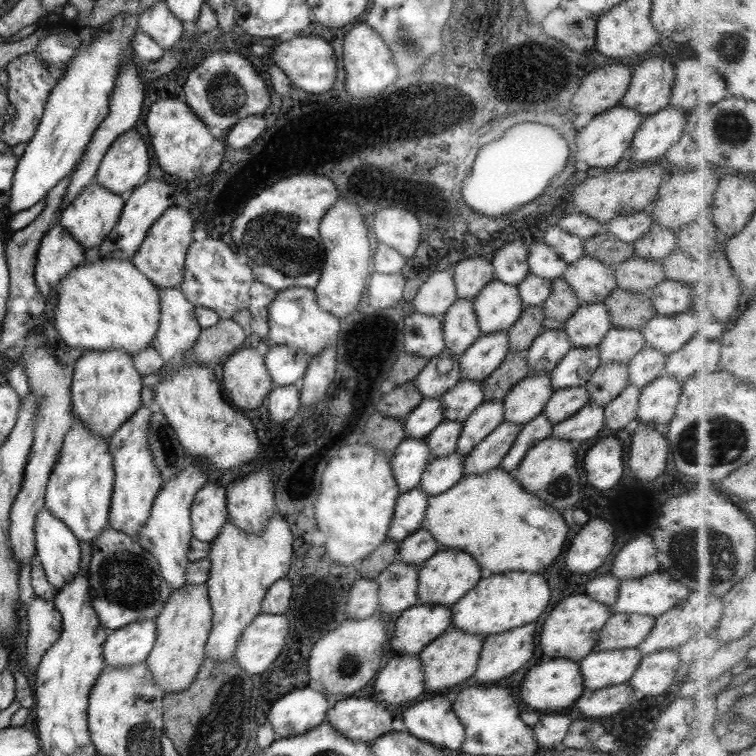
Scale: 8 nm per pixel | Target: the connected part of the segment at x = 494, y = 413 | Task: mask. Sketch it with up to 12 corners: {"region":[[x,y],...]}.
{"region":[[503,402],[463,419],[455,453],[466,456],[503,420]]}

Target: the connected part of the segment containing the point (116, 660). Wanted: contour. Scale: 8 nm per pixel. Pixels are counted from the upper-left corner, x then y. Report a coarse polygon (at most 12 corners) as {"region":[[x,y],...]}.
{"region":[[141,620],[106,634],[104,665],[146,660],[155,621]]}

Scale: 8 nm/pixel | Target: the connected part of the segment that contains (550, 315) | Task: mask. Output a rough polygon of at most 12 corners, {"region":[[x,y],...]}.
{"region":[[561,276],[542,302],[543,331],[564,327],[581,305]]}

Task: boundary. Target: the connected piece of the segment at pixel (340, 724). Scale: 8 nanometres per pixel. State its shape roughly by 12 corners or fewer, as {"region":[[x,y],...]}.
{"region":[[347,698],[325,721],[345,738],[372,742],[391,714],[376,700]]}

